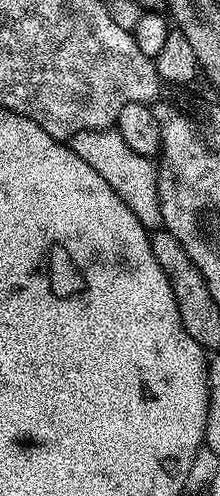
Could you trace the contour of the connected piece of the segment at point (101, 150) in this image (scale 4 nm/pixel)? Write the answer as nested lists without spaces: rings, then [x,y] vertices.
[[[114,128],[83,130],[71,138],[70,145],[75,154],[82,156],[82,160],[86,160],[86,164],[90,164],[90,168],[94,168],[94,172],[98,172],[98,176],[102,176],[102,180],[106,180],[106,184],[110,184],[110,188],[114,188],[118,196],[122,196],[126,208],[130,208],[130,212],[138,216],[140,223],[149,232],[155,232],[163,227],[156,175],[158,166],[153,159],[134,152],[134,148],[130,148]]]

